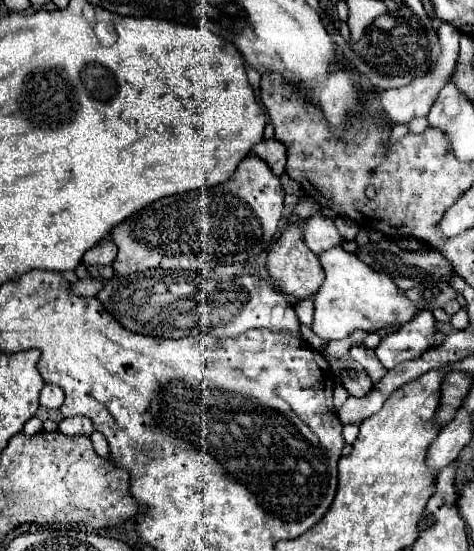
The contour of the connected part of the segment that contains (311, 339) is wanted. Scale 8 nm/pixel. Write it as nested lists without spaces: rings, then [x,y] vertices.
[[[301,325],[301,337],[303,337],[303,341],[309,345],[309,347],[313,347],[315,351],[325,351],[325,339],[321,339],[319,335],[315,335],[309,327],[305,327],[305,325]]]

